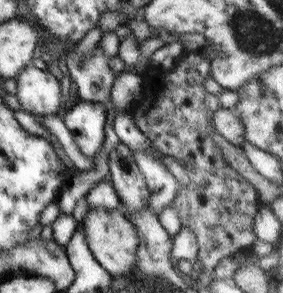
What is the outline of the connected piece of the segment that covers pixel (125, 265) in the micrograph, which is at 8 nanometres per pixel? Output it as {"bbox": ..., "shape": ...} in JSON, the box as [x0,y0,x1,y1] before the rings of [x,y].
{"bbox":[80,208,139,277],"shape":[[[90,208],[80,227],[85,231],[90,252],[113,277],[122,277],[136,268],[139,251],[137,230],[119,209]]]}

